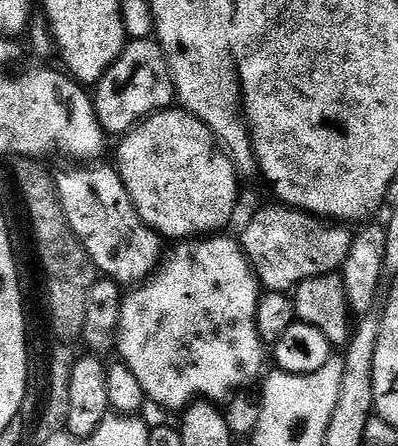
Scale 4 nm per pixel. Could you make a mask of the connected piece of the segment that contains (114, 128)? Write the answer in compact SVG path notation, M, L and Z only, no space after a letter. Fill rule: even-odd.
M142 38L139 42L127 41L122 55L113 62L106 75L93 91L94 116L99 127L110 134L125 136L135 126L146 121L152 114L169 110L175 105L174 77L166 54L157 41Z

